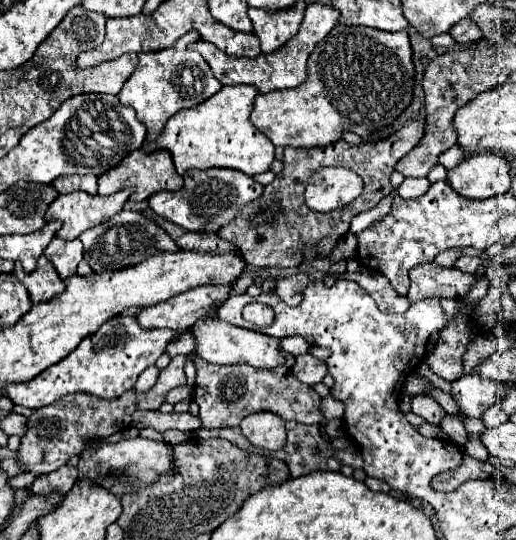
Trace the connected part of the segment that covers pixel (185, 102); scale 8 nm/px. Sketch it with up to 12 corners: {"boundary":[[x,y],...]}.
{"boundary":[[188,45],[140,53],[118,93],[154,141],[174,113],[222,89]]}

